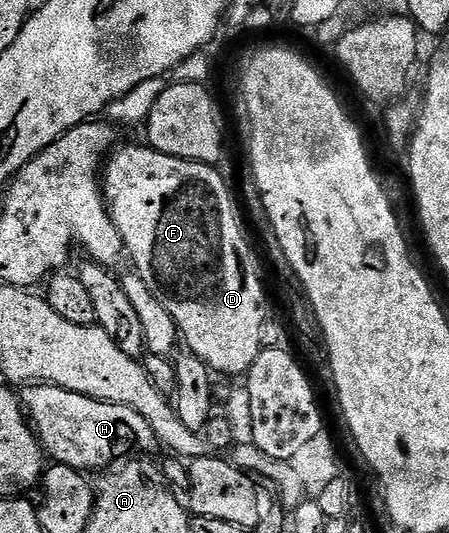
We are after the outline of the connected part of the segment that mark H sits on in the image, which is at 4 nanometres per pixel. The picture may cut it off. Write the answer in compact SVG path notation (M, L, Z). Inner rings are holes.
M31 383L24 389L27 390L21 393L21 404L33 426L35 436L39 439L40 446L52 462L68 465L70 469L80 471L103 469L106 465L113 464L118 457L133 452L134 449L156 448L157 442L153 427L149 427L149 423L145 423L145 419L141 419L141 415L137 415L137 411L129 407L121 407L85 395L77 395L73 391L65 391L56 385Z

